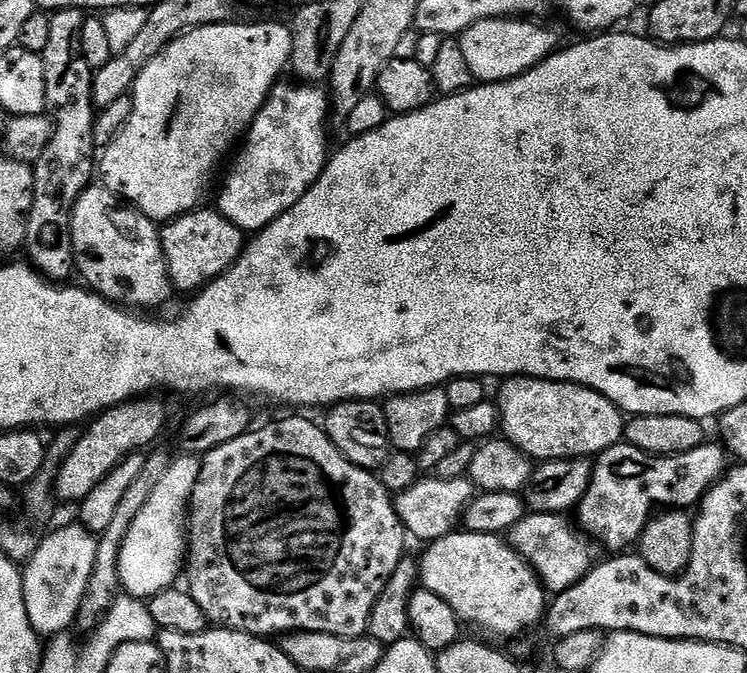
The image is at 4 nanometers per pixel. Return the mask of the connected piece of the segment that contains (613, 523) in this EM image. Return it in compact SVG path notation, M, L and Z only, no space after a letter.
M627 442L610 446L595 457L589 489L578 505L579 527L597 545L620 554L639 541L655 504L668 510L692 510L730 467L730 453L723 443L705 442L686 454L655 456Z

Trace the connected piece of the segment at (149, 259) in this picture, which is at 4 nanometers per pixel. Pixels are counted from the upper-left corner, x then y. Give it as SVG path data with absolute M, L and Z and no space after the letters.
M103 186L88 187L74 206L72 233L75 271L104 299L125 310L144 310L140 308L160 308L174 296L157 221L135 206L126 206L115 192Z

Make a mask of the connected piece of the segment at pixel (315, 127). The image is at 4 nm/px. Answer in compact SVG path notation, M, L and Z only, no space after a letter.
M295 82L296 84L277 83L268 96L268 100L256 120L246 133L244 149L220 192L218 210L234 226L246 234L255 234L268 224L275 222L283 212L289 212L306 193L312 189L316 180L324 173L324 166L330 159L328 152L328 116L330 117L330 96L323 87L312 82Z

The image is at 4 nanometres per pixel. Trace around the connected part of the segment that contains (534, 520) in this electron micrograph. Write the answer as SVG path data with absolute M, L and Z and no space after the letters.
M529 511L517 522L507 533L506 539L511 544L512 549L520 555L521 558L536 572L540 578L541 584L548 590L564 591L569 589L586 575L594 566L594 549L591 539L585 533L582 533L574 524L573 526L566 520L563 513L540 513Z

